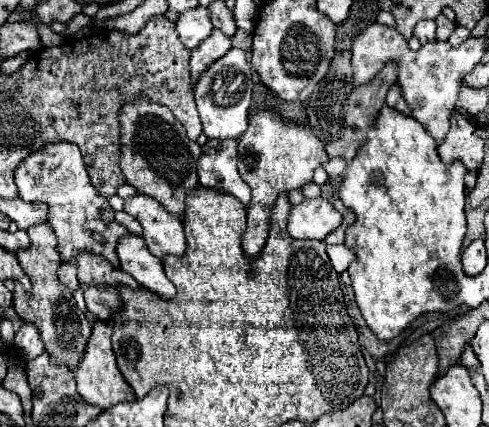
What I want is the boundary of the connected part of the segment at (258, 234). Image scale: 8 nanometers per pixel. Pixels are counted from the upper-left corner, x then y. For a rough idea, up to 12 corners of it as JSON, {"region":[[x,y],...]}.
{"region":[[249,116],[237,166],[251,188],[243,252],[261,252],[281,192],[329,160],[309,124]]}

